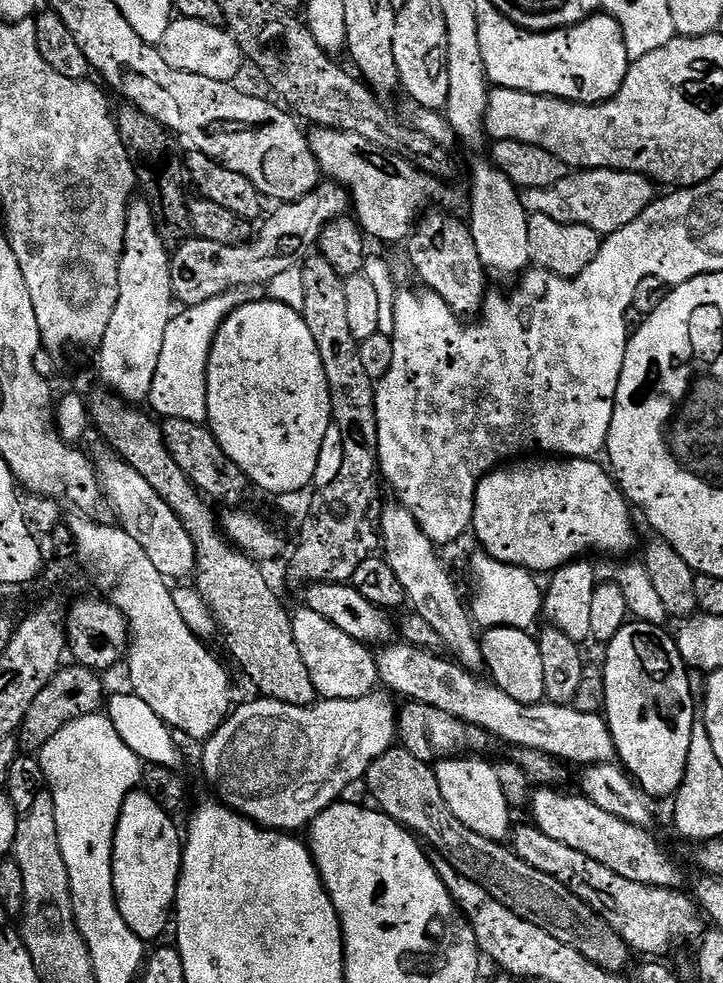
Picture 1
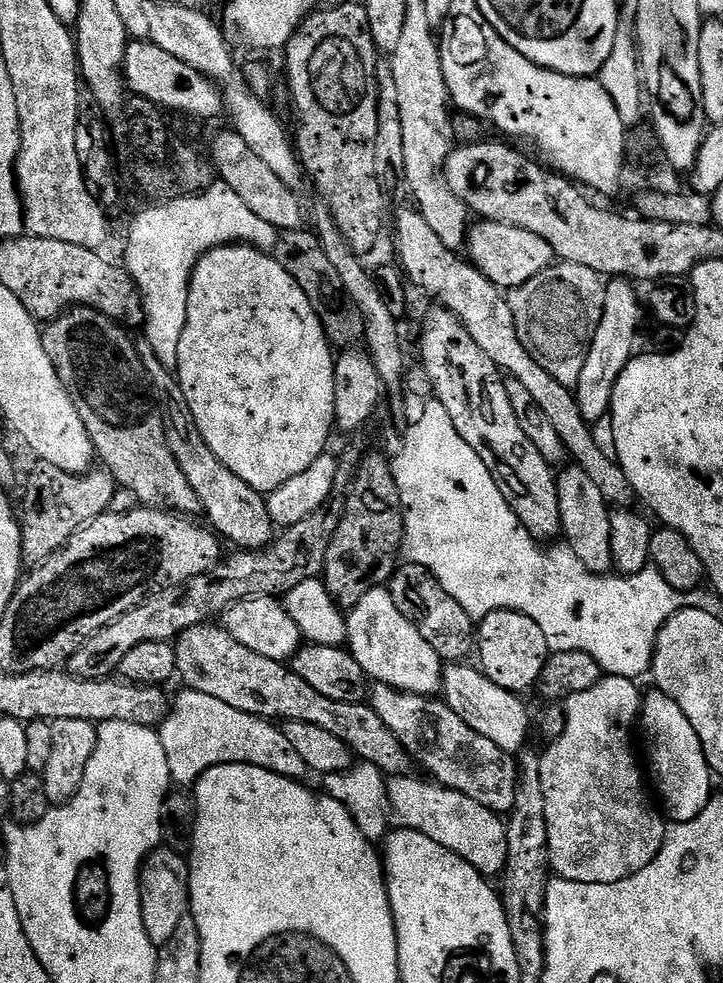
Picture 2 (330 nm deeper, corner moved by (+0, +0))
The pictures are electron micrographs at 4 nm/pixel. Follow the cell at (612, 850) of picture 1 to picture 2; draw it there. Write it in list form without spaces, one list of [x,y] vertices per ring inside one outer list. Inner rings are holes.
[[[373,683],[370,688],[370,703],[374,714],[390,726],[394,738],[412,756],[417,765],[425,768],[435,783],[466,794],[482,806],[497,814],[511,813],[516,804],[516,791],[520,785],[520,769],[517,761],[503,752],[490,738],[482,738],[454,710],[440,698],[415,696],[388,684]]]

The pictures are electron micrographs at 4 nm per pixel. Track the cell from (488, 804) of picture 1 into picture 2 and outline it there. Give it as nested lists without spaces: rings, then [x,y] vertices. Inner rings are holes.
[[[373,586],[347,613],[348,638],[346,647],[369,681],[388,684],[415,696],[435,697],[444,682],[445,665],[440,656],[418,634],[418,630],[394,606],[387,587]]]

